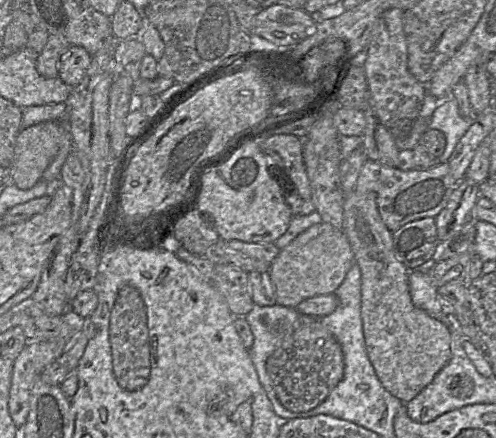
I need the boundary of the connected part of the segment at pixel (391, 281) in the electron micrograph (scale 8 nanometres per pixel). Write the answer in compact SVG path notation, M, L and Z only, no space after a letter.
M376 193L345 195L343 232L361 270L361 319L368 358L384 388L404 404L416 397L451 358L448 326L412 301L409 269L395 253L392 233L383 222Z

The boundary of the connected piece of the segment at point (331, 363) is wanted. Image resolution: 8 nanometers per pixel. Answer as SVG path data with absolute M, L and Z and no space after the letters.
M301 314L295 323L293 333L284 339L266 361L266 371L272 381L278 400L292 412L306 412L317 407L344 377L342 347L334 335L322 325L319 318Z

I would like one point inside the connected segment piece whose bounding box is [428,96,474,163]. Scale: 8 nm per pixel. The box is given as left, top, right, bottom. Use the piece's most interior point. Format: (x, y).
(446, 118)

